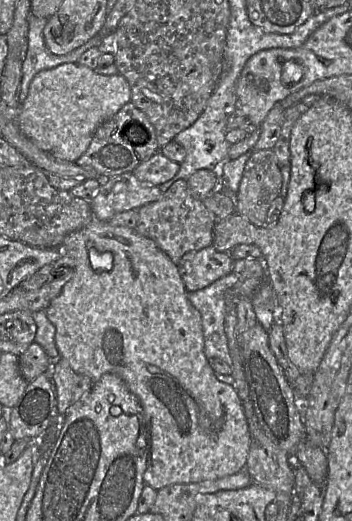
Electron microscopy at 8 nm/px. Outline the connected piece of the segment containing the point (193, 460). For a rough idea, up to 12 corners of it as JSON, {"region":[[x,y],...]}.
{"region":[[93,218],[57,248],[59,356],[118,375],[145,485],[245,471],[235,388],[177,265]]}

